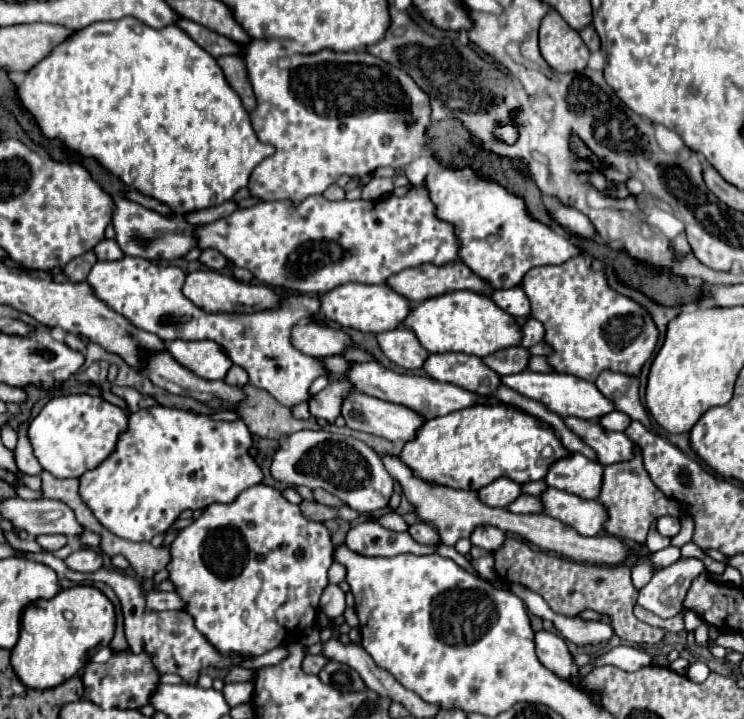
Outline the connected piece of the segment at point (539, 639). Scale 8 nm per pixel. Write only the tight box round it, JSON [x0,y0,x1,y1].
[535,632,577,680]

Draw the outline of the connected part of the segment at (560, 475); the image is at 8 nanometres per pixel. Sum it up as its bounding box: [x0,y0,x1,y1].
[545,454,603,500]

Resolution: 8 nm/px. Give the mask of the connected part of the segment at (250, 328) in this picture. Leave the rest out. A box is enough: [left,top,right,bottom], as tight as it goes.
[87,256,328,408]

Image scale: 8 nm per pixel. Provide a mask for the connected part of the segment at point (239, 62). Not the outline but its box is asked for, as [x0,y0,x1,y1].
[217,56,257,112]

